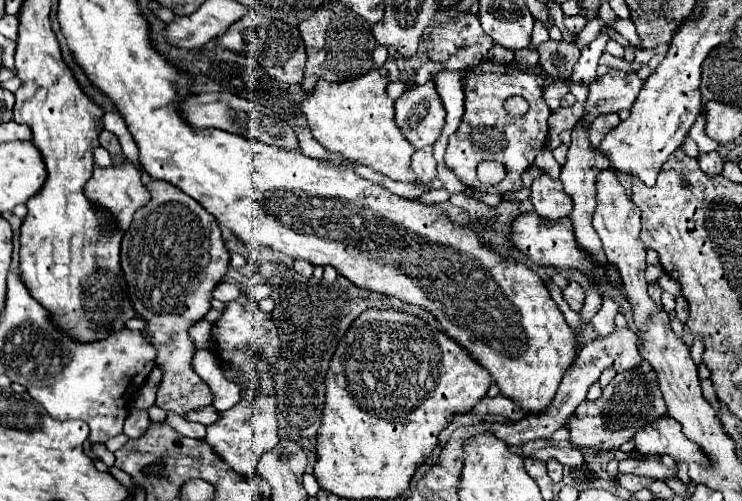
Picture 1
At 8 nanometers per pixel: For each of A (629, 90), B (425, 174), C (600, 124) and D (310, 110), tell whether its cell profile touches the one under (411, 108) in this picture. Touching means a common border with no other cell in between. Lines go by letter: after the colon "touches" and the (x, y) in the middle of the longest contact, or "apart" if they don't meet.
A: apart
B: touches (423, 147)
C: apart
D: touches (399, 129)

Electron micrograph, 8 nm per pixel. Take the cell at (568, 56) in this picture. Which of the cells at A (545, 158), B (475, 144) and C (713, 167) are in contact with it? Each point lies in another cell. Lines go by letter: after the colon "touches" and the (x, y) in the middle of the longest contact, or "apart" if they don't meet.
A: apart
B: touches (545, 71)
C: apart

